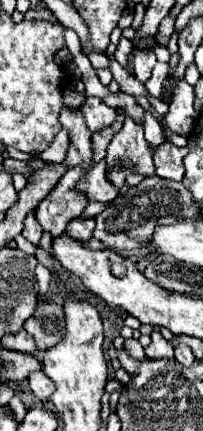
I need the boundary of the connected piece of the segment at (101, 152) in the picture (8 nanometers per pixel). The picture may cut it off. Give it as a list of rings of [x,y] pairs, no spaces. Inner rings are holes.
[[[114,123],[114,127],[104,127],[100,133],[96,131],[92,135],[92,161],[102,161],[106,157],[106,147],[114,135],[114,129],[118,129],[118,123]]]

